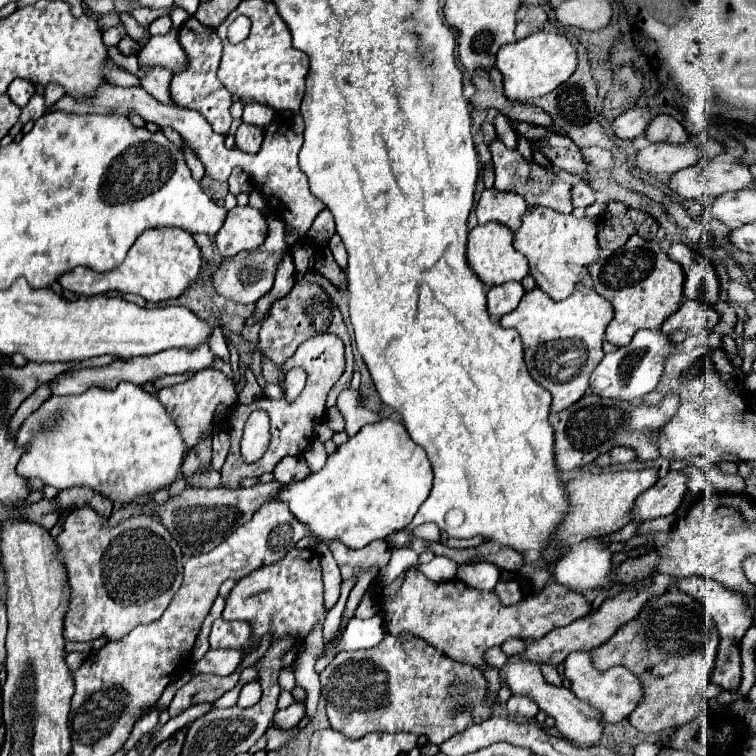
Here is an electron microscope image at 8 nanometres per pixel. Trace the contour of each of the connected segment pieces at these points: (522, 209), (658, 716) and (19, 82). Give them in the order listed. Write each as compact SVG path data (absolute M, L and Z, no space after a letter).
M489 188L481 194L475 212L479 224L497 220L507 228L517 230L521 226L521 216L527 212L527 204L513 192L497 192L495 188Z
M669 590L663 596L651 598L637 620L627 622L611 640L601 644L593 652L593 660L599 670L619 664L641 678L645 698L637 706L637 712L629 716L629 722L639 732L651 734L679 728L705 710L703 700L697 696L711 682L717 648L719 634L705 606L681 590Z
M23 78L13 80L13 82L9 84L9 88L7 88L9 98L11 98L17 106L21 106L21 108L29 102L29 98L33 96L33 92L35 92L35 86L33 86L29 80L23 80Z

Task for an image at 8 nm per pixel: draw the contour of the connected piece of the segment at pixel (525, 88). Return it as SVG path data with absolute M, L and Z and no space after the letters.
M541 30L513 44L505 44L505 48L497 52L497 68L503 74L503 88L509 100L531 100L569 80L577 68L577 50L565 36Z

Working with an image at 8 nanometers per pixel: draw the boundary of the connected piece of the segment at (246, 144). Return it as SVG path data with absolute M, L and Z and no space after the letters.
M241 124L235 134L235 146L247 154L257 154L263 142L263 130L251 124Z

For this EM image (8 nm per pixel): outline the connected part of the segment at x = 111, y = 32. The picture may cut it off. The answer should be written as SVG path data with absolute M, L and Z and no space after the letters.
M119 24L119 26L109 28L109 30L103 32L103 42L105 42L105 46L115 46L125 36L127 36L127 30L125 30L123 24Z

